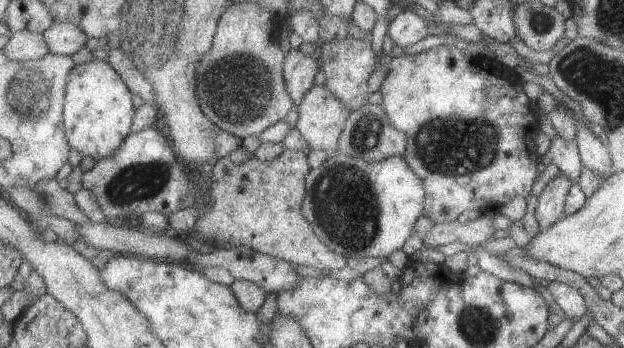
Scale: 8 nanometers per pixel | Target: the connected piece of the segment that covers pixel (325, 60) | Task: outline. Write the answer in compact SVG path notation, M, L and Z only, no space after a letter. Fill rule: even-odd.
M366 35L365 39L348 37L334 42L325 41L321 56L322 68L327 76L326 85L332 92L354 111L367 105L372 94L371 78L379 65L379 54L374 50L372 35Z

